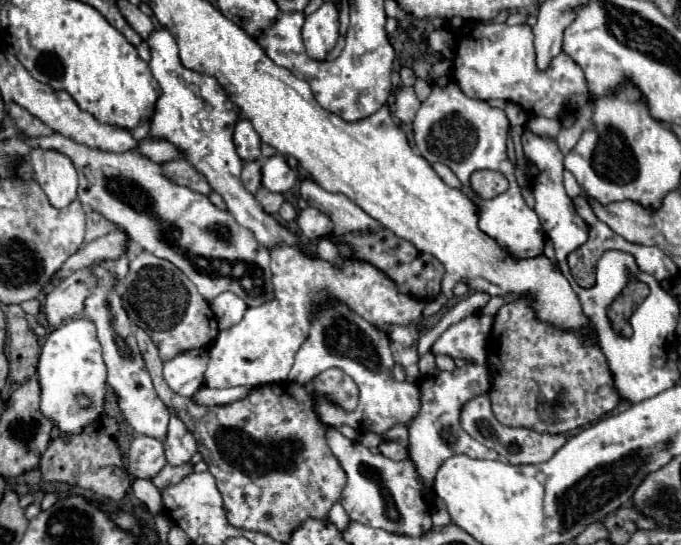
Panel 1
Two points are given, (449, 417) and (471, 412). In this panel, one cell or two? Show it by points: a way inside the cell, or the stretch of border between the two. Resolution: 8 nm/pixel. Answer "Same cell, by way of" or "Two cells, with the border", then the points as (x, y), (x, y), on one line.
Two cells, with the border (488, 393), (481, 394), (481, 396), (465, 402), (461, 408), (459, 422), (461, 428), (471, 438), (480, 442), (483, 446), (498, 452), (499, 458)

